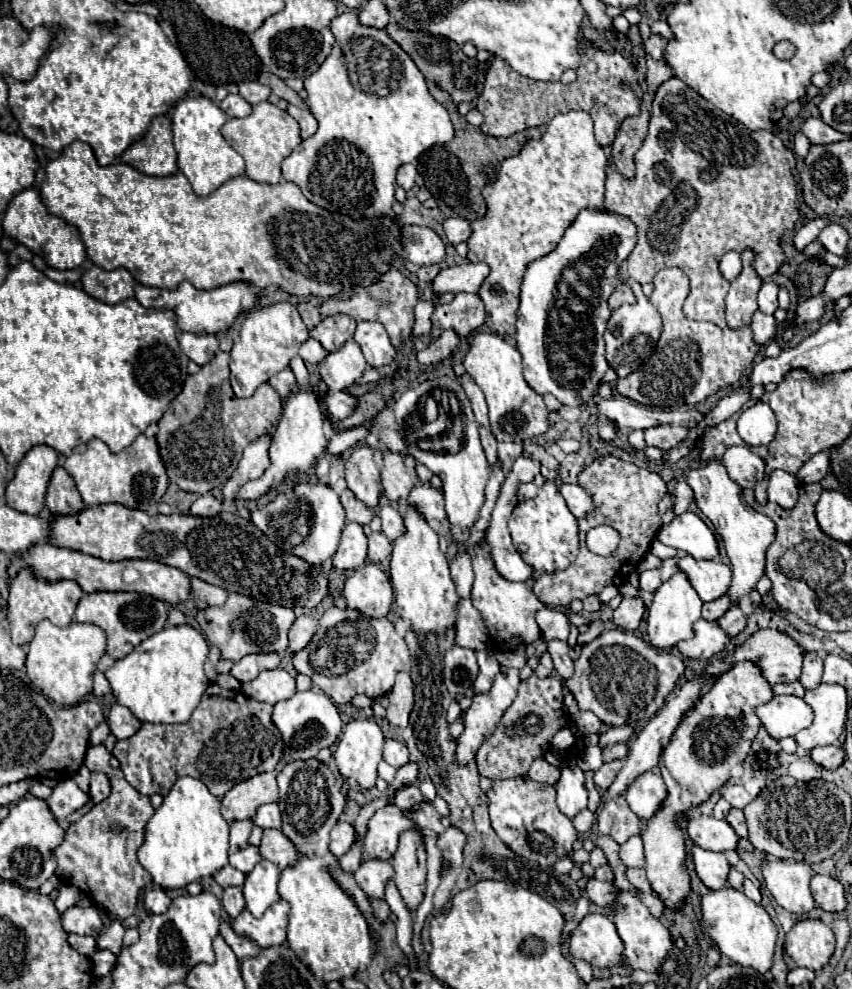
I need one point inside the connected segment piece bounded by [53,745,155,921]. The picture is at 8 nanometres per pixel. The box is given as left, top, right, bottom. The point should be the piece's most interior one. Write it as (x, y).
(99, 853)

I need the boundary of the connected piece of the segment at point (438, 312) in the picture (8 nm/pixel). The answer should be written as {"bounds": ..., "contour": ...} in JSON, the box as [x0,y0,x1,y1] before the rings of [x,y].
{"bounds":[431,293,485,337],"contour":[[[457,293],[451,303],[435,307],[431,323],[437,329],[455,329],[461,337],[469,337],[485,323],[485,309],[477,295]]]}

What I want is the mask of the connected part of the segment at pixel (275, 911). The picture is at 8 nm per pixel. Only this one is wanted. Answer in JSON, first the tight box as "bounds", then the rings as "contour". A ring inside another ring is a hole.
{"bounds":[231,901,289,949],"contour":[[[277,901],[271,905],[263,917],[253,917],[247,909],[231,921],[231,927],[237,935],[243,935],[255,941],[261,949],[271,945],[283,945],[287,939],[287,915],[289,905],[287,901]]]}

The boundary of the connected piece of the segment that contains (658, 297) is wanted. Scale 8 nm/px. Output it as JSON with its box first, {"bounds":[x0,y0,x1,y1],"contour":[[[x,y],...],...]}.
{"bounds":[617,267,759,409],"contour":[[[677,267],[661,269],[655,275],[653,283],[655,291],[649,301],[663,317],[663,333],[659,337],[655,353],[645,361],[643,367],[629,373],[625,379],[617,379],[617,393],[645,407],[673,409],[683,405],[697,405],[715,395],[719,389],[739,385],[743,371],[751,367],[755,355],[759,353],[759,345],[753,341],[751,329],[743,327],[733,331],[721,329],[715,323],[687,319],[681,307],[689,293],[689,279]]]}

